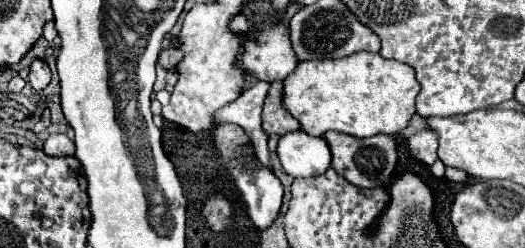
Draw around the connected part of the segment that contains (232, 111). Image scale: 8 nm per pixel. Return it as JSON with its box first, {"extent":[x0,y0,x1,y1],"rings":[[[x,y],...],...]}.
{"extent":[219,82,271,168],"rings":[[[257,82],[253,88],[247,88],[239,100],[235,100],[233,104],[225,106],[219,112],[219,120],[221,122],[237,122],[247,136],[253,142],[253,148],[257,152],[257,158],[263,160],[265,166],[271,168],[269,162],[269,148],[267,148],[267,134],[263,130],[263,120],[261,120],[261,110],[263,110],[263,102],[265,96],[269,92],[271,84],[269,82]]]}

